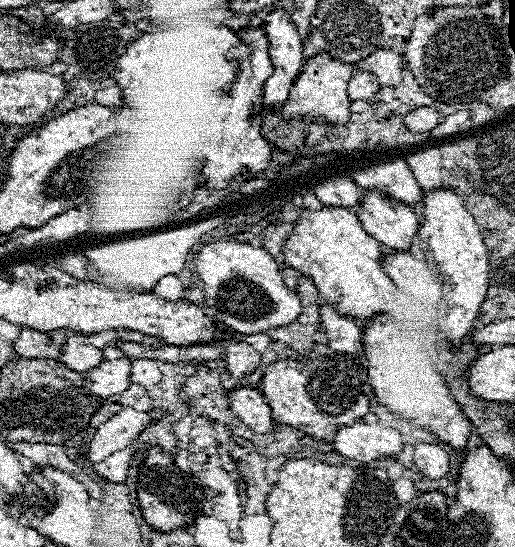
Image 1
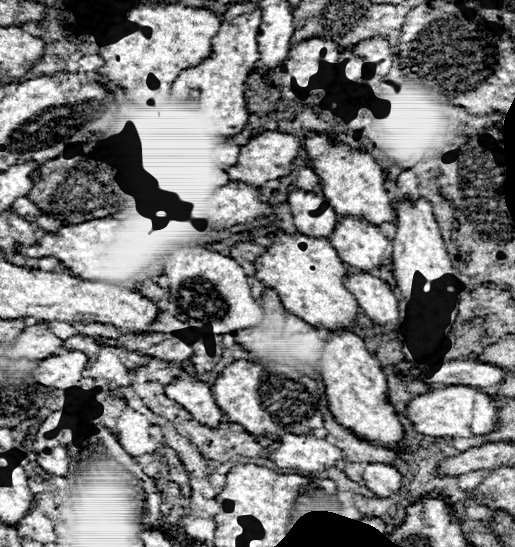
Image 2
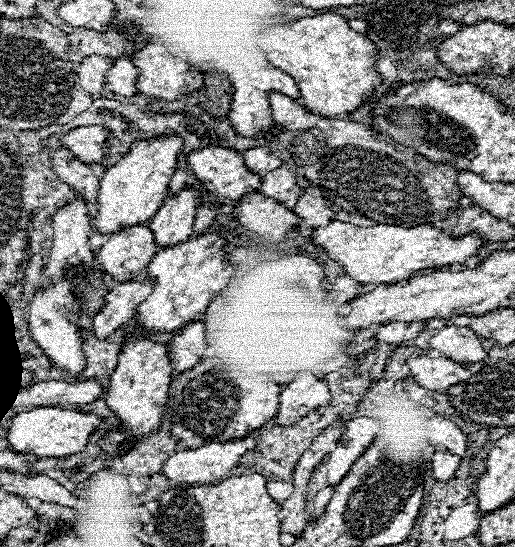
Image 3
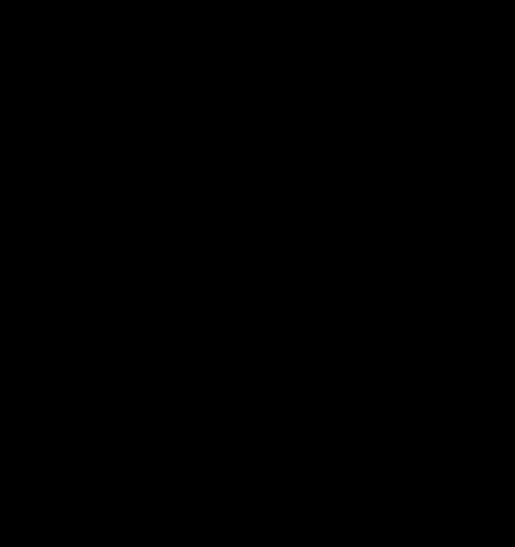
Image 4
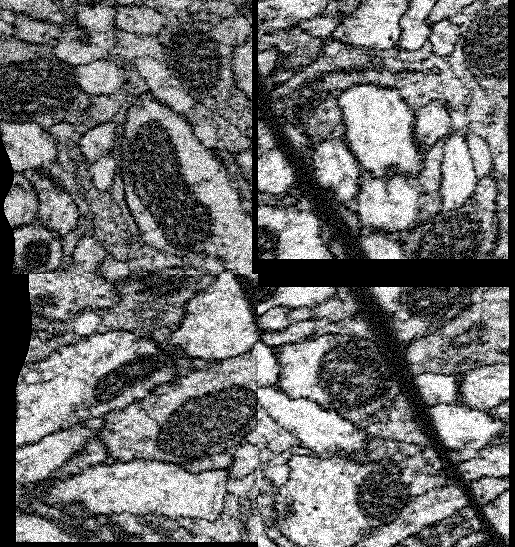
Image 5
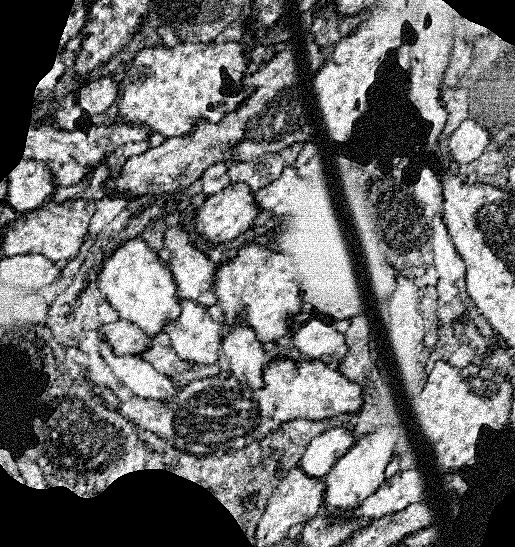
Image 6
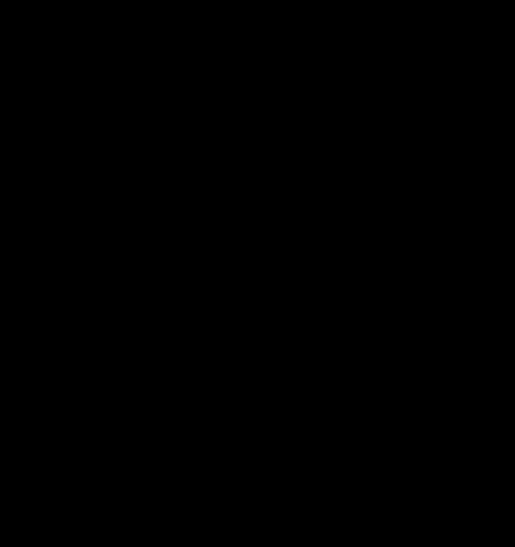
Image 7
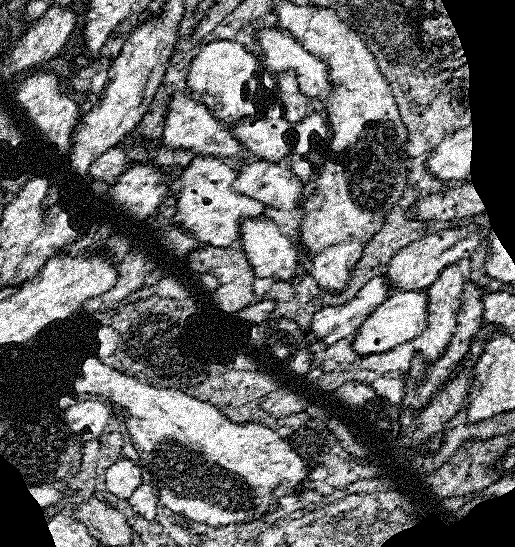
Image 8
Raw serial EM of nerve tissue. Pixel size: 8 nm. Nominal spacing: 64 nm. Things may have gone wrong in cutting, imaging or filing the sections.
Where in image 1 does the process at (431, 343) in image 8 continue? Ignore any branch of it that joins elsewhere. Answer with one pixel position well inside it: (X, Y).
(434, 461)

